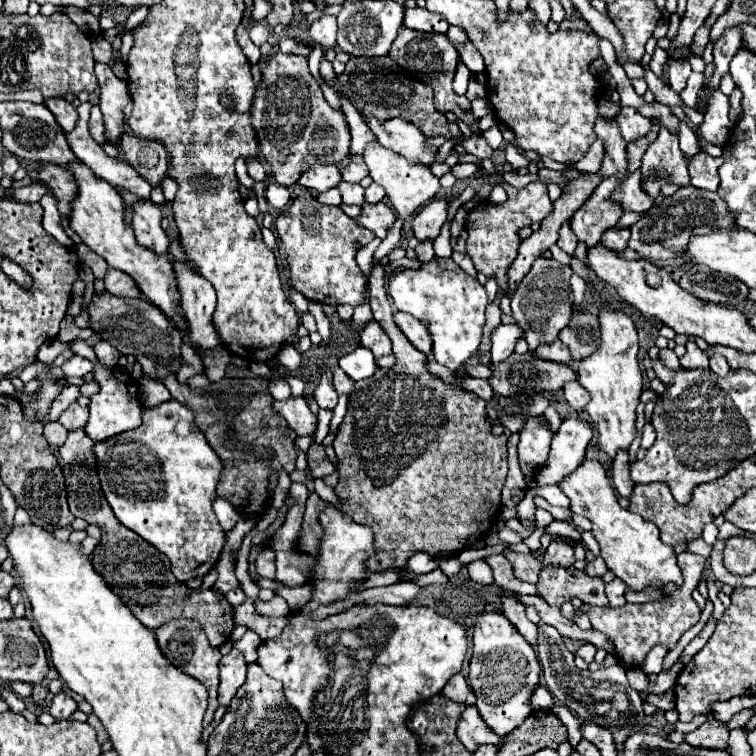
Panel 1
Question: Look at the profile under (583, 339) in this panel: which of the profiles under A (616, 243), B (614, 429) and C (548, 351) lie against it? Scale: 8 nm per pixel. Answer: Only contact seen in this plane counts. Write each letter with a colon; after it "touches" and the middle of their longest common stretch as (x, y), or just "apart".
A: apart
B: touches (600, 342)
C: touches (568, 349)

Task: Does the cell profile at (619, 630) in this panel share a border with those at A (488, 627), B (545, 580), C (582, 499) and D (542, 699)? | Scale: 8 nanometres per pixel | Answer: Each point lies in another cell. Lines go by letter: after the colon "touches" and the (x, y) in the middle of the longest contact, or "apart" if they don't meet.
A: apart
B: touches (595, 604)
C: touches (681, 575)
D: apart

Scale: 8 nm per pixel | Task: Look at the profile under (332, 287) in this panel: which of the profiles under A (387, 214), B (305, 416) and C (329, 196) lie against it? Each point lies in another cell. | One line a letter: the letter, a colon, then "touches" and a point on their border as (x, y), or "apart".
A: touches (365, 227)
B: apart
C: touches (326, 204)

